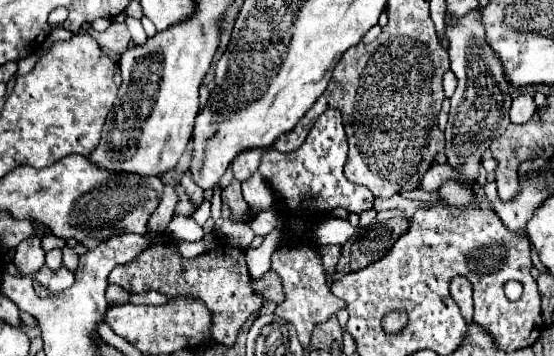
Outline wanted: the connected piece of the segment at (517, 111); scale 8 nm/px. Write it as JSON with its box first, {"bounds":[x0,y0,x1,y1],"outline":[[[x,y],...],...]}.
{"bounds":[510,95,536,123],"outline":[[[518,95],[512,101],[512,109],[510,109],[512,123],[526,123],[526,121],[530,121],[530,117],[534,113],[536,113],[536,103],[530,95]]]}

